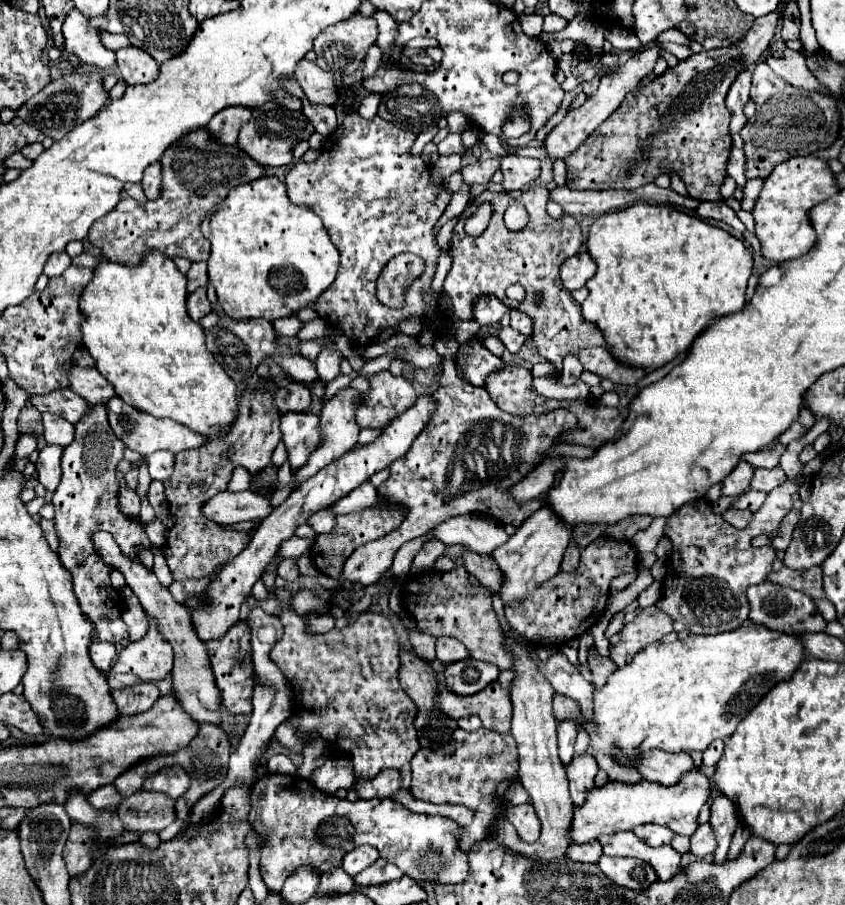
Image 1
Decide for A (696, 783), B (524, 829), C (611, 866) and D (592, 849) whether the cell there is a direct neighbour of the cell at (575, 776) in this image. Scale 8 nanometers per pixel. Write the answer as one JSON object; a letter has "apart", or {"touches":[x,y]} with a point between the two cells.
{"A":{"touches":[584,795]},"B":"apart","C":"apart","D":"apart"}

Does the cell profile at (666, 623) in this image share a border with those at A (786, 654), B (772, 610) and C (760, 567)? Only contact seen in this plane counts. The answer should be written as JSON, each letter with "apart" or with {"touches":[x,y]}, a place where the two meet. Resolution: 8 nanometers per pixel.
{"A":{"touches":[638,652]},"B":"apart","C":{"touches":[664,612]}}

